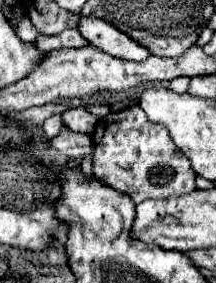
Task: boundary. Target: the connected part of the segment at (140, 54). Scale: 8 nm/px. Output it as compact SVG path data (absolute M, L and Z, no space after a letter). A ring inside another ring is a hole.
M83 17L79 23L79 33L91 45L95 45L97 49L105 51L111 57L117 57L123 61L145 61L147 57L151 57L151 53L147 53L143 45L137 45L123 31L95 17Z

